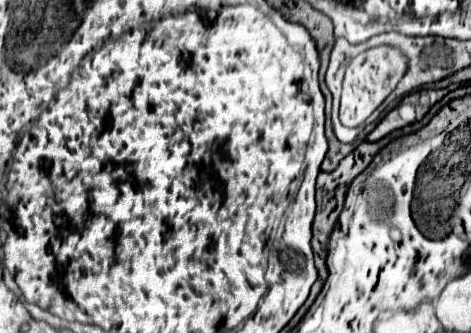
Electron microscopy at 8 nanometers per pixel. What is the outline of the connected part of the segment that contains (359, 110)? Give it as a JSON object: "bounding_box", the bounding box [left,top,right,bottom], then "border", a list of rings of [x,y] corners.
{"bounding_box":[340,46,408,128],"border":[[[376,46],[362,54],[358,54],[344,76],[342,86],[342,102],[340,102],[340,122],[348,128],[360,126],[384,100],[386,96],[396,88],[396,84],[402,80],[402,76],[408,70],[408,58],[402,54],[402,50],[394,46]]]}

